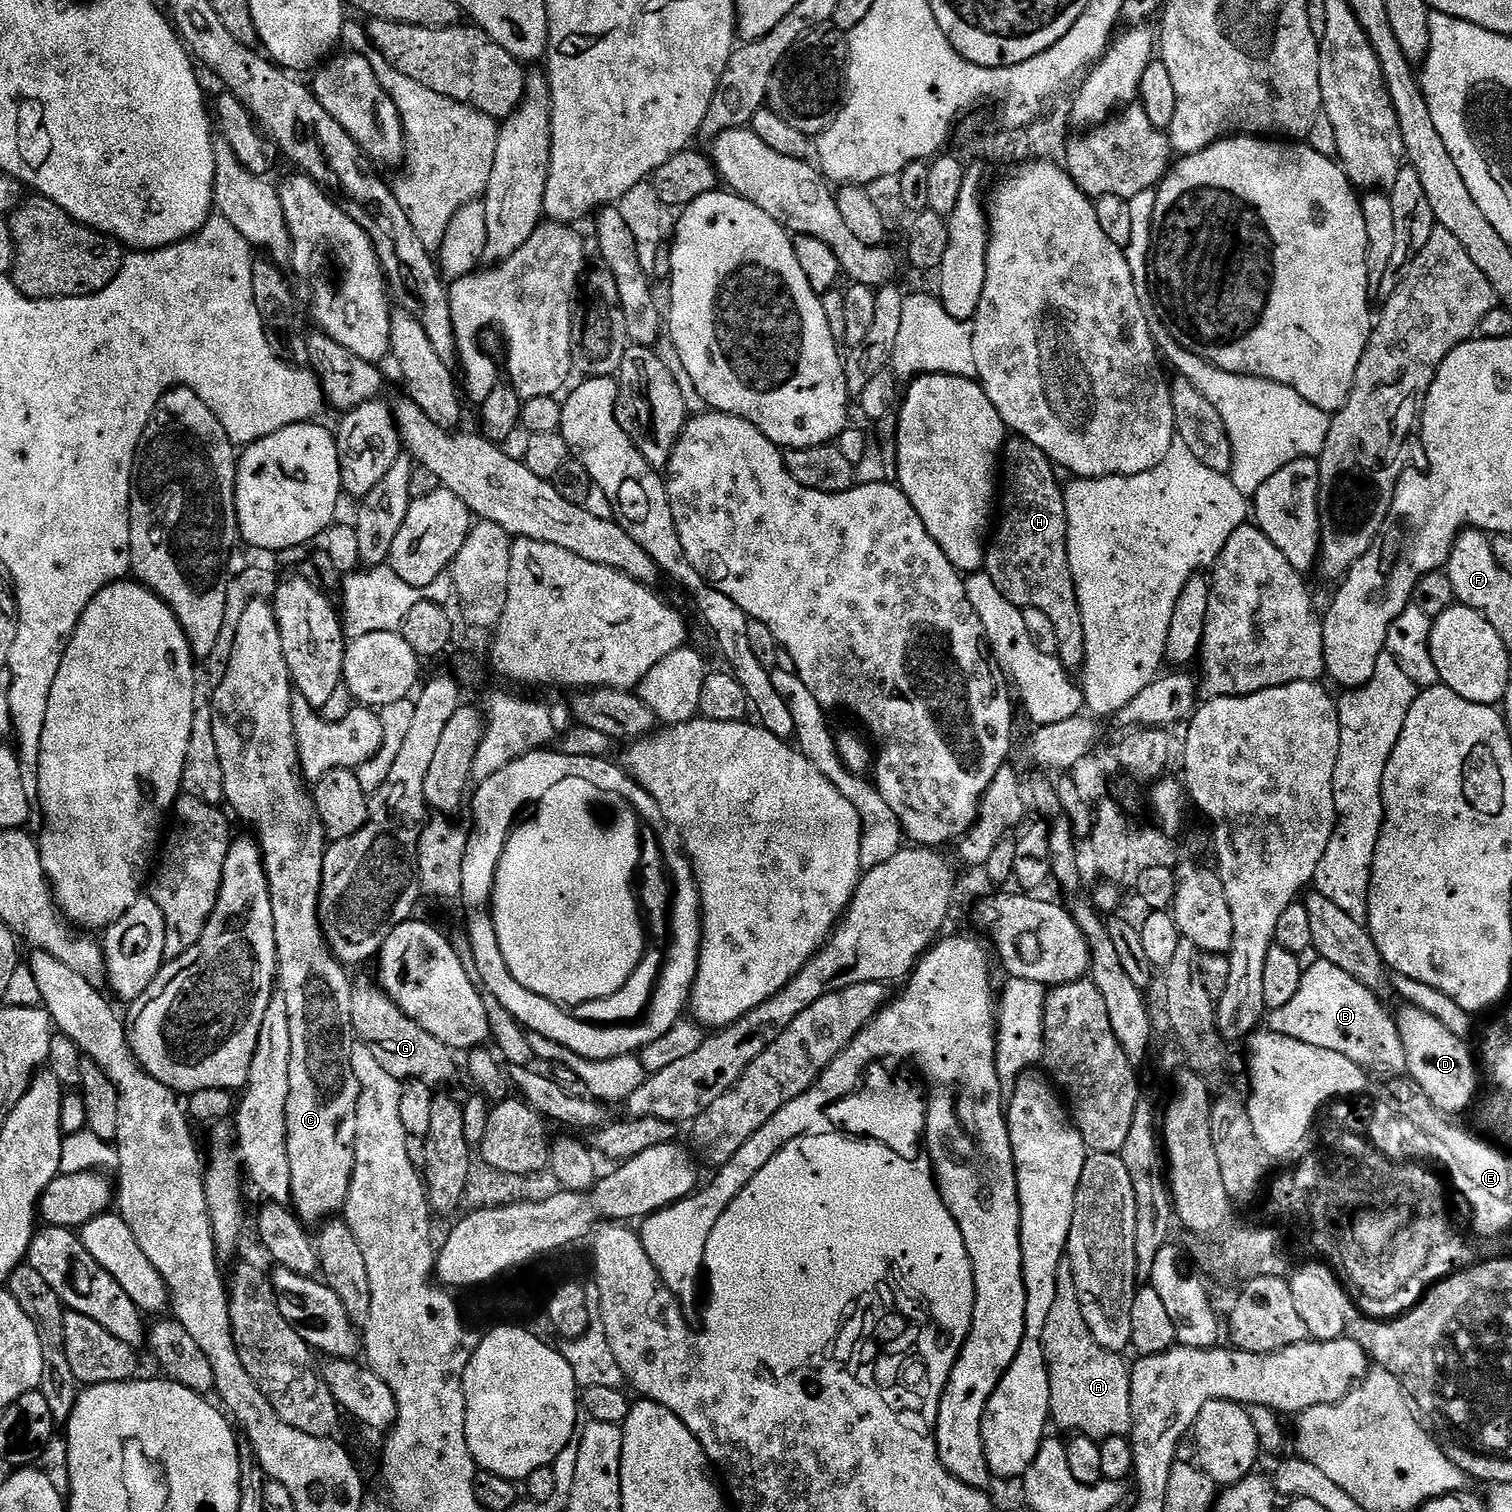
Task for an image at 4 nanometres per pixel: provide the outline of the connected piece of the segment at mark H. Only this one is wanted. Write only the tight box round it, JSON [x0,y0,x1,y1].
[984,438,1084,670]

